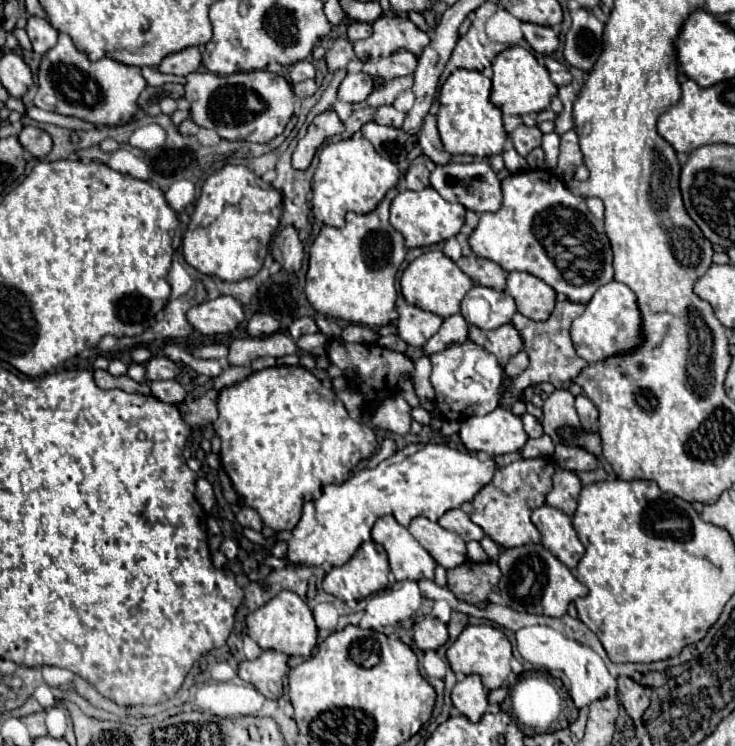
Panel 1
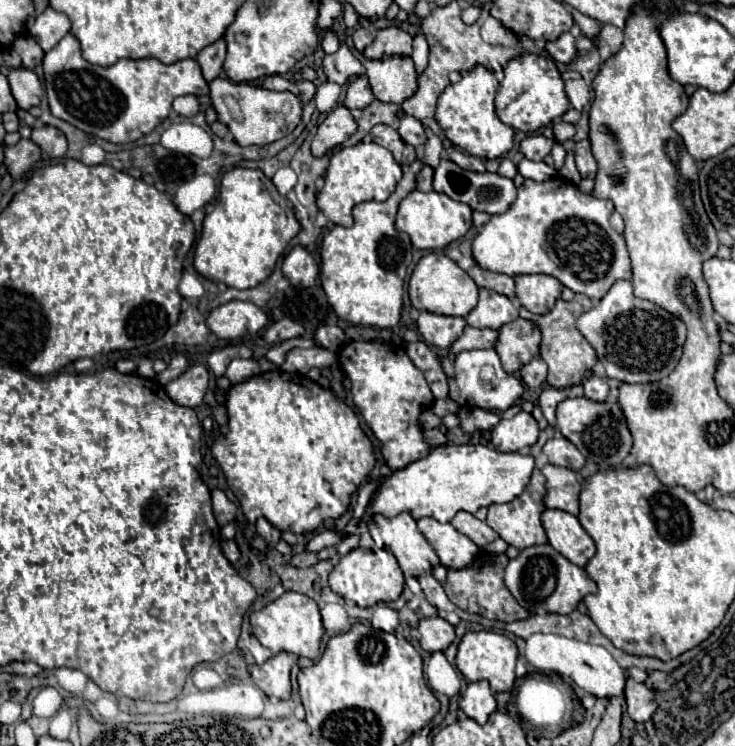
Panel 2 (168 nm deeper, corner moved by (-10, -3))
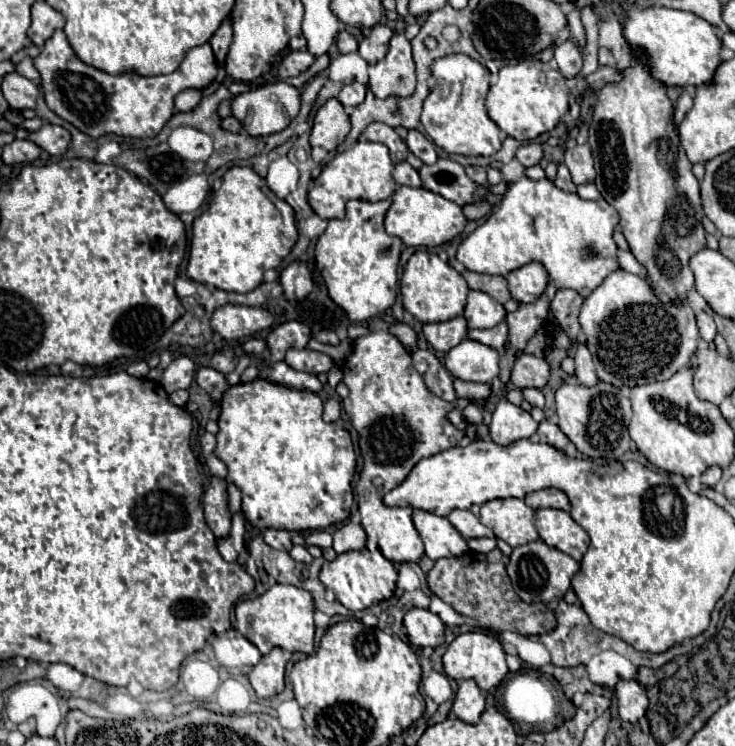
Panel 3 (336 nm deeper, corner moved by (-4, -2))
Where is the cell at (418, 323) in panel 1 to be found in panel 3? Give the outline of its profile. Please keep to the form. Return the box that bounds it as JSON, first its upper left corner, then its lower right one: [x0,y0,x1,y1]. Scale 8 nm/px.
[422,315,468,353]

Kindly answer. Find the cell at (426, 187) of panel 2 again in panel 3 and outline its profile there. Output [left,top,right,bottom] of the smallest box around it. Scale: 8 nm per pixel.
[394,161,420,187]

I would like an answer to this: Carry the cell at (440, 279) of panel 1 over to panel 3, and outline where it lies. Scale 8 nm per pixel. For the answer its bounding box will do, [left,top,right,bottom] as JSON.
[400,251,470,323]

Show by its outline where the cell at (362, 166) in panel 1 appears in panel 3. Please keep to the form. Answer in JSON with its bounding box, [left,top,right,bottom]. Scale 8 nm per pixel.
[308,139,396,221]

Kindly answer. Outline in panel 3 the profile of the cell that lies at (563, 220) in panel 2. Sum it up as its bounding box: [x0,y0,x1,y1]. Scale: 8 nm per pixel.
[456,177,620,297]

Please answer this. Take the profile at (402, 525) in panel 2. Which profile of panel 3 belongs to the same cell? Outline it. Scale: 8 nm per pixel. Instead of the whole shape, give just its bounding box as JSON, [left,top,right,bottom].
[342,319,464,563]

